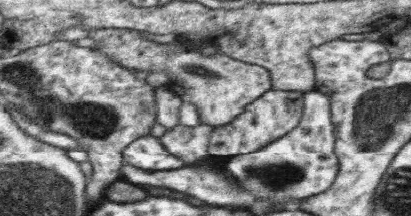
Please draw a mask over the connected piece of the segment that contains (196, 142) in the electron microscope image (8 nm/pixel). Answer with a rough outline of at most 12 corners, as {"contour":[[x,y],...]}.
{"contour":[[177,124],[158,139],[184,163],[207,158],[213,128]]}

